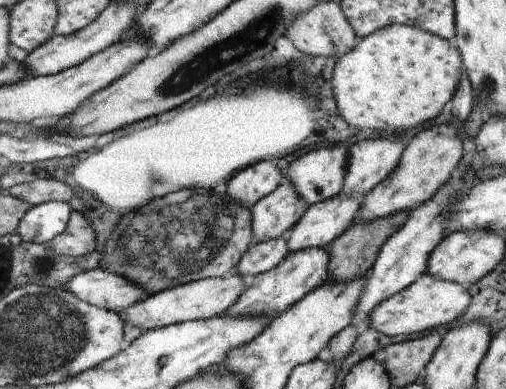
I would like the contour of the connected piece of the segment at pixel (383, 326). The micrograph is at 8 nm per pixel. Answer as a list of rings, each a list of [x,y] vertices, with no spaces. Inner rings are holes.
[[[429,273],[421,274],[409,287],[391,295],[389,299],[381,301],[373,307],[369,315],[369,327],[387,337],[401,337],[401,335],[423,335],[434,331],[435,327],[449,325],[457,317],[461,317],[467,307],[471,305],[471,295],[461,284],[431,277]]]

